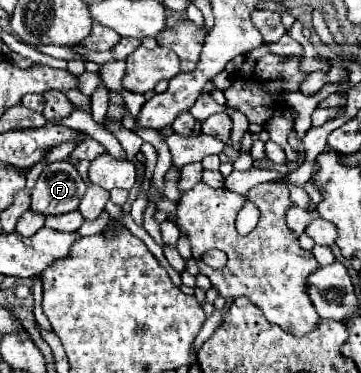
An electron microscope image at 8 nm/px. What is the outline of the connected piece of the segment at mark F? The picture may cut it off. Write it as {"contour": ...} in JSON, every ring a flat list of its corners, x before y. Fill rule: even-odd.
{"contour":[[52,162,42,170,32,190,32,210,44,216,68,214,78,208,84,194,86,184,76,166,70,162]]}

